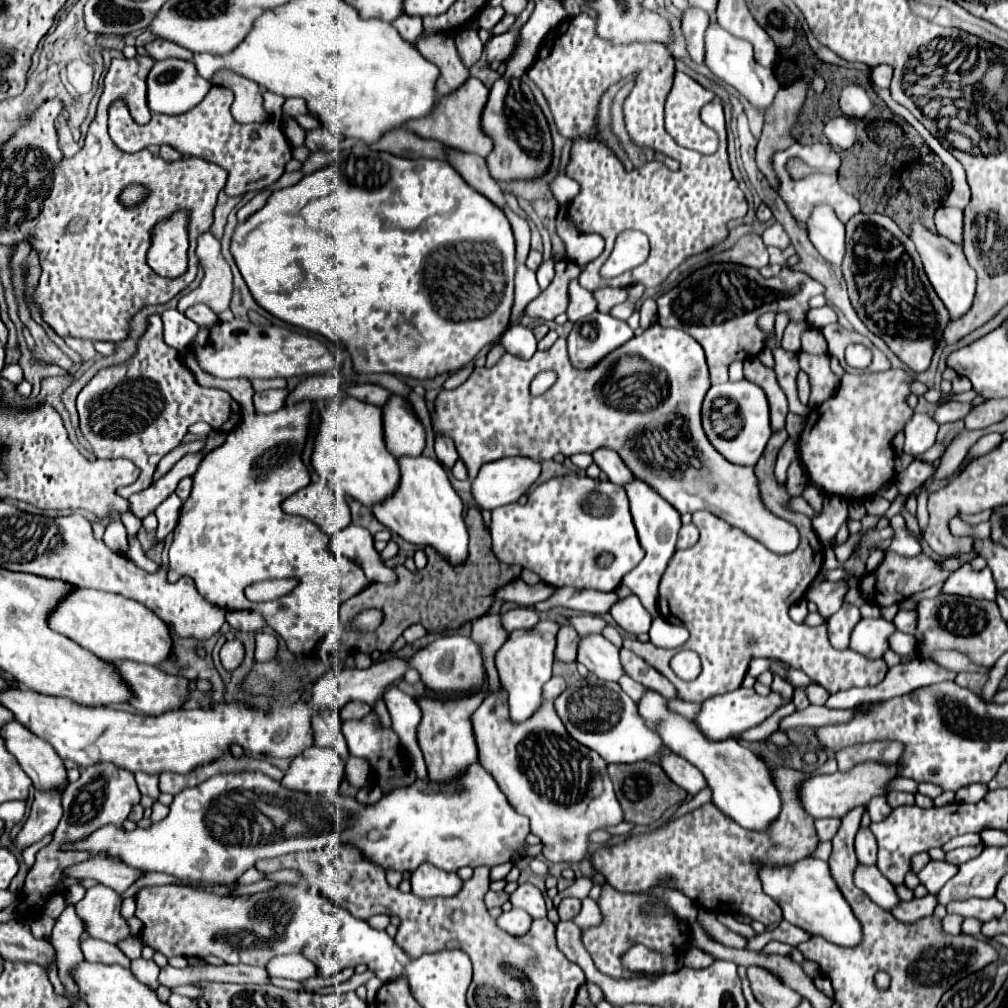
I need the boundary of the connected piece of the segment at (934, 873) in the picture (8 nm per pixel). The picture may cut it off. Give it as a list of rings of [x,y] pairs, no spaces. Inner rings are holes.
[[[930,861],[918,873],[918,879],[928,889],[928,893],[938,893],[946,885],[946,881],[950,881],[956,873],[958,873],[956,865],[948,865],[944,861]]]

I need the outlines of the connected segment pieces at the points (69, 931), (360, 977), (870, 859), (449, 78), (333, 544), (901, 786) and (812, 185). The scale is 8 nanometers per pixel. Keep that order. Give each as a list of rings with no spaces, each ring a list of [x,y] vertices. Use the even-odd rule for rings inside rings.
[[[66,907],[62,911],[62,915],[56,919],[56,927],[52,931],[52,947],[56,951],[56,967],[58,967],[58,975],[66,987],[66,991],[78,995],[76,991],[76,983],[72,983],[72,979],[68,977],[68,971],[78,963],[84,961],[81,954],[80,937],[86,931],[86,923],[76,915],[74,907]]]
[[[367,970],[362,974],[355,973],[348,981],[341,983],[340,985],[335,986],[334,988],[326,987],[317,991],[318,994],[331,993],[331,990],[334,993],[346,993],[350,991],[355,991],[360,985],[364,985],[368,979],[371,979],[375,976],[374,972]]]
[[[860,827],[856,833],[856,855],[864,865],[876,865],[876,837],[868,827]]]
[[[422,33],[416,39],[416,49],[440,69],[440,77],[436,79],[438,95],[452,93],[456,87],[460,87],[460,83],[464,83],[470,77],[468,69],[462,65],[456,53],[454,39],[450,35],[424,35]]]
[[[348,525],[344,531],[340,531],[330,541],[330,551],[336,557],[348,557],[354,563],[358,563],[370,583],[392,583],[396,581],[396,575],[392,575],[392,569],[388,569],[378,551],[374,549],[374,539],[368,529],[360,525]]]
[[[898,777],[890,783],[890,791],[908,791],[908,793],[916,793],[916,787],[918,783],[912,781],[912,779],[906,779],[906,777]]]
[[[788,149],[778,151],[778,153],[772,157],[772,169],[774,169],[774,173],[776,173],[778,181],[780,181],[778,195],[782,197],[782,201],[784,201],[786,207],[788,207],[788,211],[790,211],[798,221],[808,219],[808,215],[810,215],[810,211],[812,211],[812,207],[814,207],[816,203],[828,203],[828,205],[832,205],[834,211],[836,211],[836,215],[838,215],[838,219],[840,219],[842,223],[846,223],[852,215],[860,213],[860,203],[858,203],[858,199],[856,199],[854,195],[846,193],[846,191],[838,185],[838,181],[794,181],[794,179],[788,175],[788,171],[784,169],[784,165],[786,165],[786,161],[788,161],[790,157],[792,157],[792,151],[788,151]]]

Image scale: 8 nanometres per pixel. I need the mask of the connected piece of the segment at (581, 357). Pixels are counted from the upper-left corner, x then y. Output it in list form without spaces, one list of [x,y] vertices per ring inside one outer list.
[[[596,311],[574,323],[568,335],[568,357],[576,369],[592,369],[632,337],[634,331],[624,321]]]

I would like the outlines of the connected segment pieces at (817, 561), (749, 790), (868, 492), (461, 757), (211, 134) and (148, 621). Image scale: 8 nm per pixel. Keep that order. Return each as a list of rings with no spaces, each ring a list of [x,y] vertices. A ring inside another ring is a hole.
[[[786,429],[772,433],[764,455],[754,465],[754,473],[758,477],[760,497],[766,507],[774,511],[774,515],[780,515],[798,527],[798,549],[788,555],[776,555],[756,539],[748,537],[744,531],[726,525],[726,521],[710,515],[708,511],[692,513],[692,523],[698,527],[700,539],[694,547],[674,553],[662,575],[658,595],[658,611],[662,619],[684,625],[690,631],[690,639],[678,649],[660,649],[652,643],[640,643],[634,639],[624,641],[626,649],[634,651],[650,667],[662,673],[670,683],[674,683],[680,699],[684,701],[702,703],[708,697],[734,691],[736,687],[740,687],[748,671],[748,663],[754,657],[778,659],[792,669],[800,669],[828,693],[878,685],[888,671],[884,659],[870,661],[864,659],[864,655],[854,655],[854,651],[850,649],[832,649],[832,645],[828,643],[826,623],[820,627],[806,627],[805,624],[794,623],[788,617],[792,597],[794,603],[800,601],[808,591],[808,585],[822,569],[824,545],[820,543],[818,547],[818,537],[806,515],[786,509],[790,495],[784,487],[778,487],[774,479],[776,455],[786,439]],[[668,613],[672,615],[668,617]],[[680,649],[692,649],[700,653],[702,673],[694,681],[678,679],[668,665]]]
[[[646,691],[638,701],[638,713],[646,721],[650,729],[654,729],[662,743],[676,755],[690,761],[706,779],[706,785],[712,791],[712,803],[740,823],[746,829],[764,831],[772,823],[772,819],[780,813],[780,795],[776,785],[772,783],[772,775],[768,767],[746,747],[738,741],[698,741],[698,725],[694,721],[690,727],[680,725],[680,715],[668,709],[666,699],[656,691]]]
[[[888,369],[880,373],[864,373],[864,375],[850,375],[844,373],[840,379],[838,391],[812,409],[806,417],[804,431],[800,435],[800,461],[806,467],[808,483],[822,489],[824,495],[840,495],[848,501],[862,501],[872,497],[882,485],[892,483],[896,477],[894,471],[894,449],[892,439],[904,425],[912,419],[914,411],[908,407],[906,399],[910,395],[910,385],[914,383],[914,375],[906,373],[904,369]]]
[[[480,691],[480,693],[460,697],[460,699],[446,699],[446,701],[444,699],[430,699],[430,697],[416,699],[418,707],[422,709],[422,721],[418,727],[418,743],[422,749],[424,761],[426,761],[428,779],[432,779],[432,781],[454,779],[470,763],[478,761],[470,715],[476,711],[476,707],[484,701],[484,697],[488,693],[490,691]]]
[[[212,85],[212,89],[194,109],[182,115],[152,115],[152,121],[144,127],[132,121],[124,103],[114,103],[108,119],[110,137],[120,149],[128,153],[147,148],[150,143],[167,144],[178,149],[183,156],[202,157],[224,167],[228,171],[228,187],[224,187],[228,197],[240,197],[248,191],[262,191],[282,177],[284,165],[292,159],[292,149],[284,133],[274,123],[236,123],[230,115],[232,101],[234,95],[230,89]]]
[[[80,589],[70,591],[48,617],[48,627],[72,641],[80,647],[92,651],[100,659],[130,659],[136,663],[156,665],[170,657],[172,637],[168,635],[168,627],[154,615],[148,607],[128,597],[96,591],[96,589]]]

